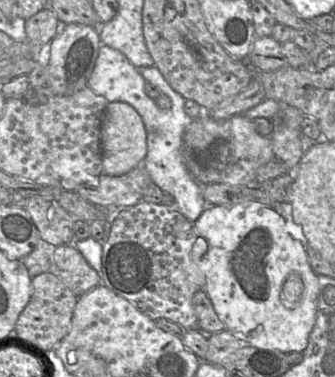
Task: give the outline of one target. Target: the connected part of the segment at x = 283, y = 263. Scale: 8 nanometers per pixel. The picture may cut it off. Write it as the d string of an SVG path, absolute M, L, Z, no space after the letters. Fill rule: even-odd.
M243 202L233 206L215 205L214 207L204 209L199 218L194 222L194 227L198 236L203 237L208 244L208 251L203 255L199 262L195 259L195 263L205 276L204 290L210 298L216 314L225 325L225 329L257 348L279 350L283 353L290 353L293 351L303 352L308 345L309 335L316 320L319 282L318 275L314 272L308 261L305 247L299 240L294 239L289 234L286 229L284 218L273 208L259 202ZM292 273L298 273L300 275L304 285L304 291L300 301L296 303L296 306L294 308L287 308L282 304L282 288L286 279Z

